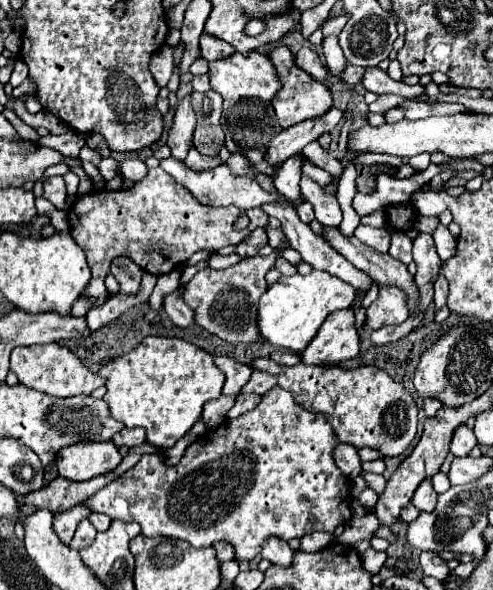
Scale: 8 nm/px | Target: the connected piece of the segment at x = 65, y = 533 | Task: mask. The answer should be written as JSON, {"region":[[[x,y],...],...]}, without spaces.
{"region":[[[78,503],[76,507],[72,507],[72,509],[64,511],[62,515],[56,515],[56,517],[54,517],[54,531],[58,533],[58,537],[60,537],[60,541],[62,541],[64,545],[70,543],[70,539],[72,539],[74,533],[76,533],[78,523],[80,523],[82,519],[88,519],[90,513],[92,513],[92,511],[90,511],[84,503]]]}

